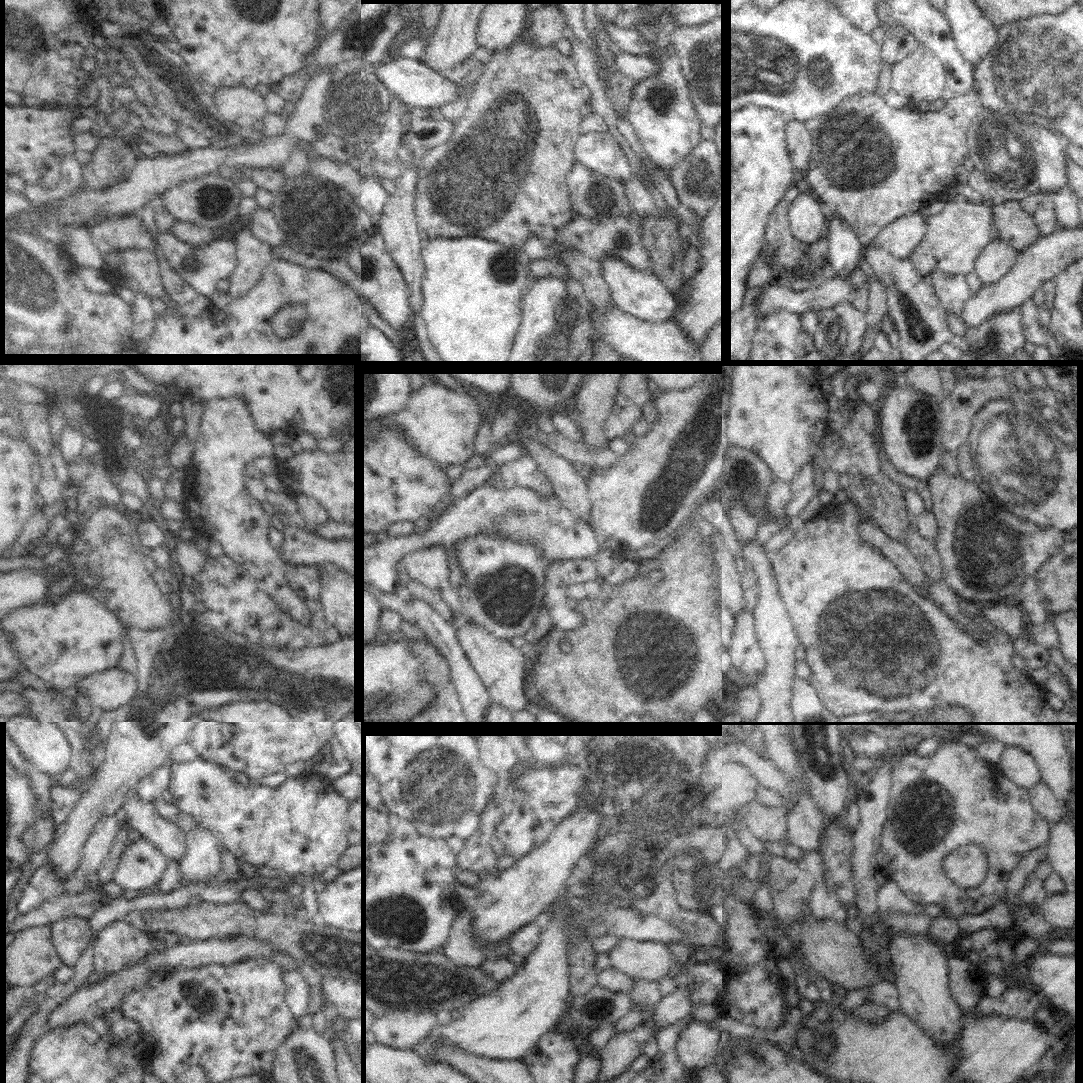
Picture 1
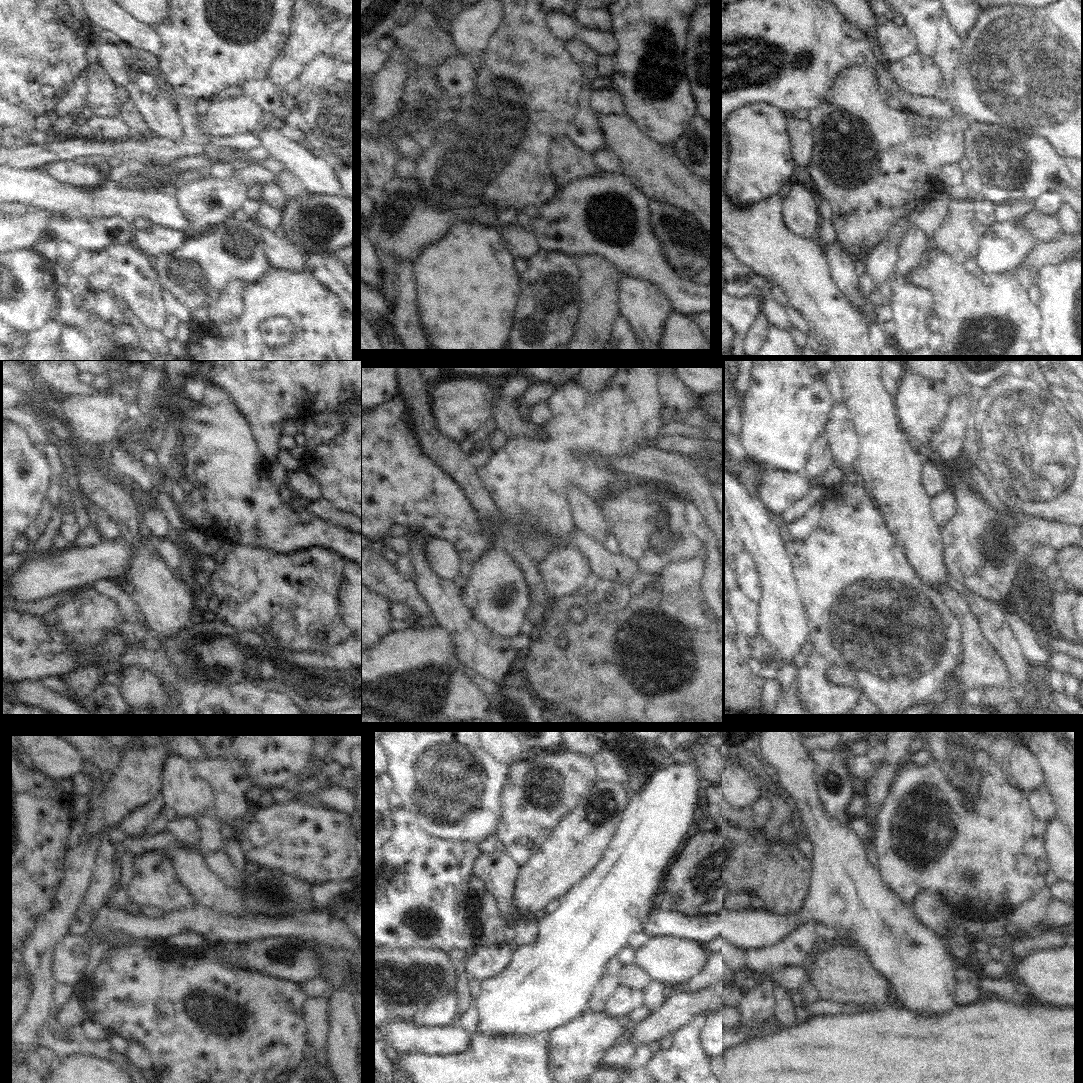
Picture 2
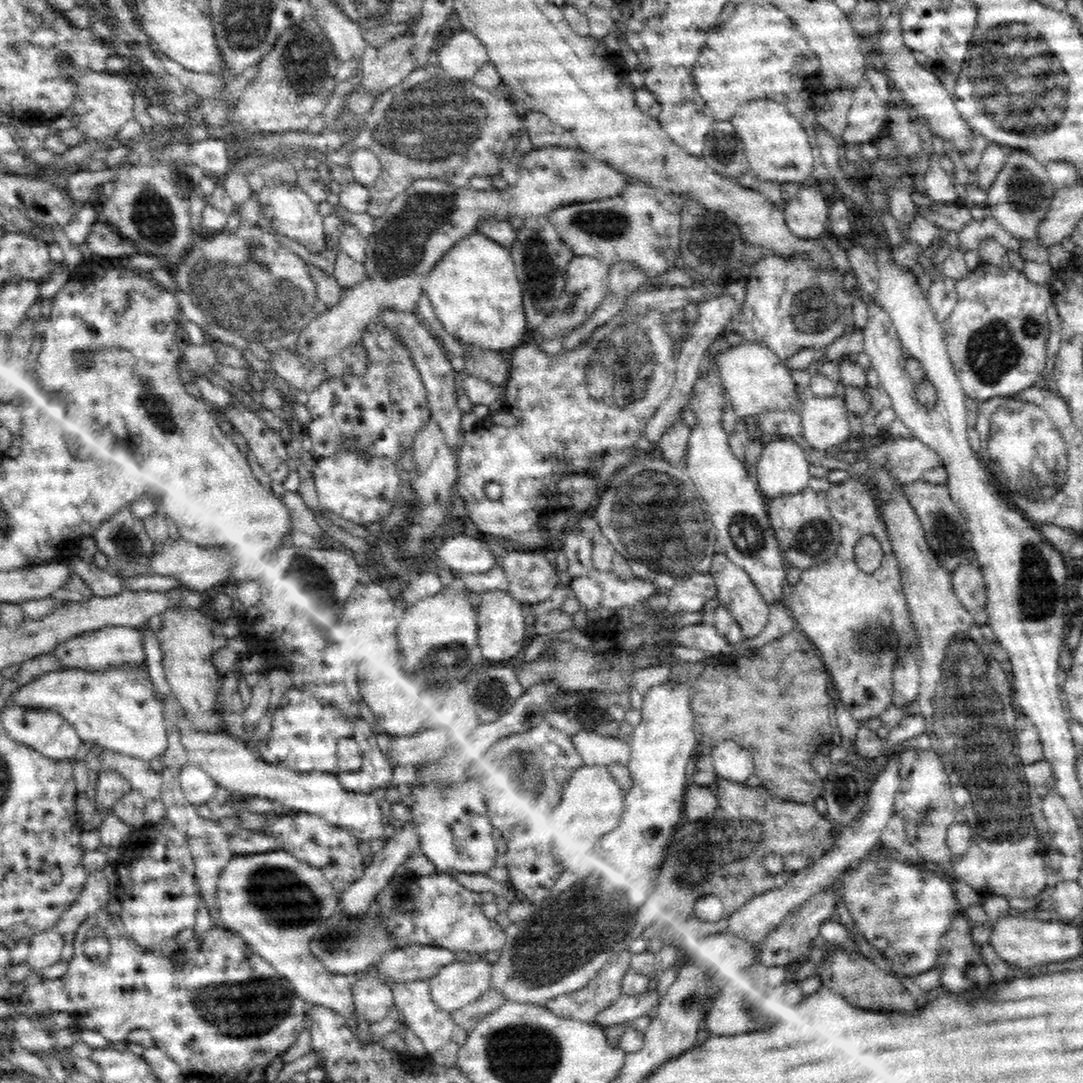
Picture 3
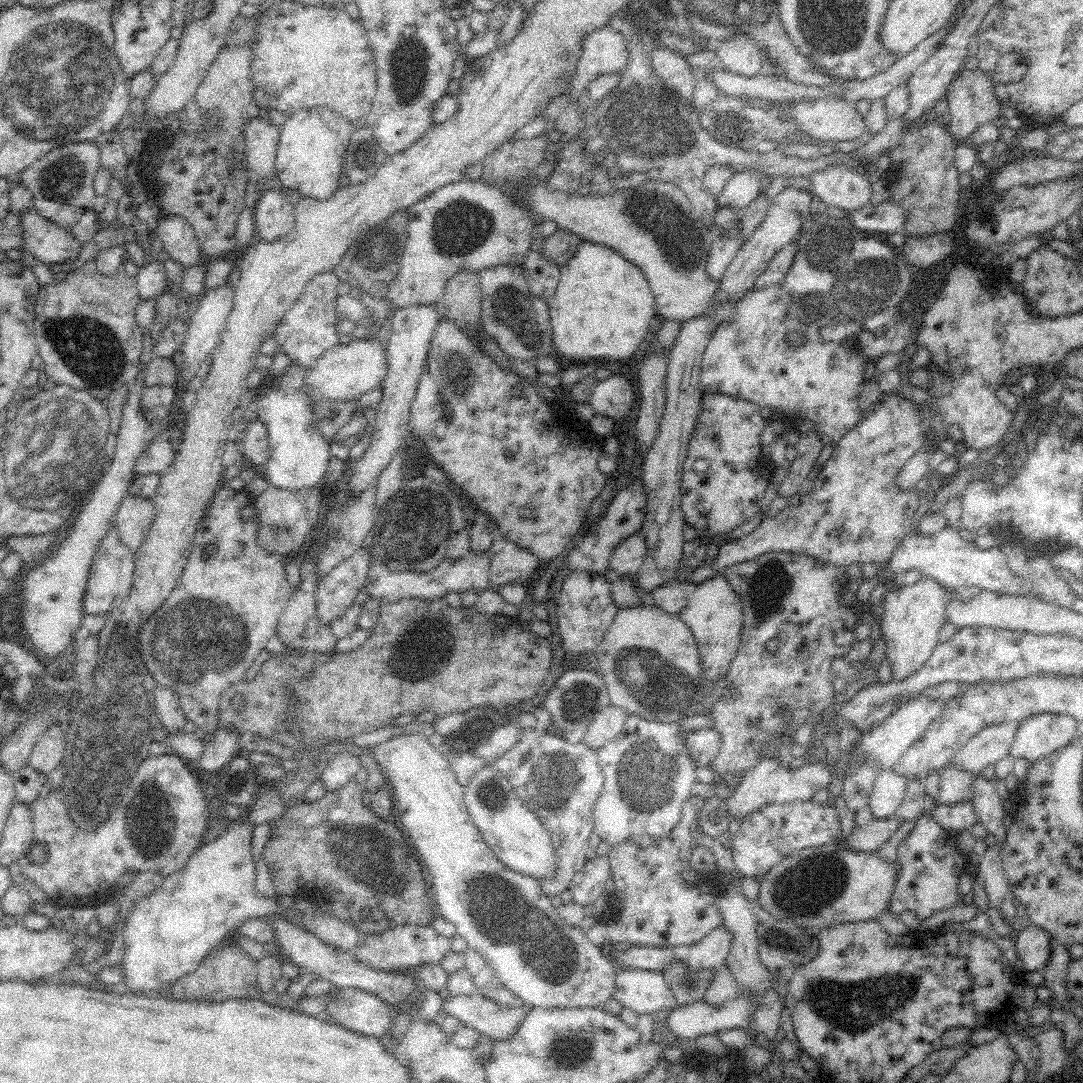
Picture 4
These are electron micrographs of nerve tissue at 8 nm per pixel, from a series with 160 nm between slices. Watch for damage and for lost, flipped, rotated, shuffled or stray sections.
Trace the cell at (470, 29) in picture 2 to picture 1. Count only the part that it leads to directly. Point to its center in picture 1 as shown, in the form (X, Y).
(501, 23)

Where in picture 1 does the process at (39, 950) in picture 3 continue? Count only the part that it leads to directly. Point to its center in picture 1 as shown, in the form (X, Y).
(70, 935)

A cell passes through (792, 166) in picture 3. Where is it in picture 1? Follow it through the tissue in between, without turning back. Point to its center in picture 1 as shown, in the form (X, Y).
(762, 171)

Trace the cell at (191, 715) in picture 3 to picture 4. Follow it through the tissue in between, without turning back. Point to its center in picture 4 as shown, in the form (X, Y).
(910, 623)

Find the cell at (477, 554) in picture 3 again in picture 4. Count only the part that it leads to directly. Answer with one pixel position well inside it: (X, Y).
(626, 559)

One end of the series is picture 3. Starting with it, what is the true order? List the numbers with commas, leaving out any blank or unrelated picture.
3, 4, 2, 1

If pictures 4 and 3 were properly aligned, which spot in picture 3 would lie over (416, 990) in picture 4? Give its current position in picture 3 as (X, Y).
(672, 994)

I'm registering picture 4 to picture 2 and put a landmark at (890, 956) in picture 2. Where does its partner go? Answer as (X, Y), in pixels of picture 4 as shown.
(183, 946)

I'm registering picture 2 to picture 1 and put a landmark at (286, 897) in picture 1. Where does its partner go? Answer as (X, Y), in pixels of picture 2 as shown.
(292, 911)

